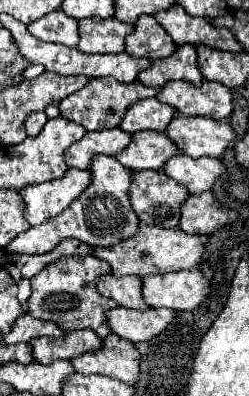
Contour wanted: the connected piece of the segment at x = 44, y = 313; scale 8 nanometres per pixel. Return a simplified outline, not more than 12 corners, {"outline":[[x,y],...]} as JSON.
{"outline":[[95,256],[67,258],[31,278],[33,318],[63,332],[111,334],[101,294],[111,274]]}

